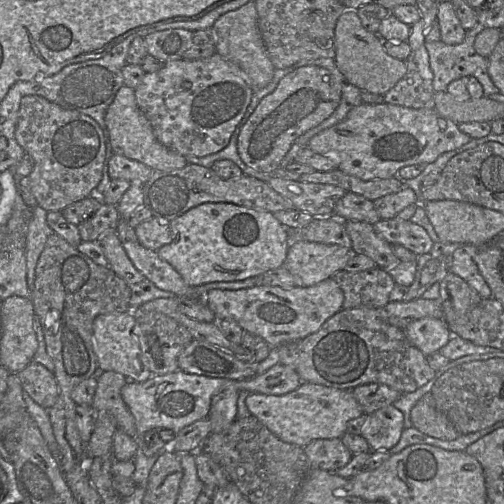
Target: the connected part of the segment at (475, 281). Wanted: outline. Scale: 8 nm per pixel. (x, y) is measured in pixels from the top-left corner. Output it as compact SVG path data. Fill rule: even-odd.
M461 244L453 254L451 273L462 278L483 298L491 298L492 290L480 273L474 256L478 248L475 245Z

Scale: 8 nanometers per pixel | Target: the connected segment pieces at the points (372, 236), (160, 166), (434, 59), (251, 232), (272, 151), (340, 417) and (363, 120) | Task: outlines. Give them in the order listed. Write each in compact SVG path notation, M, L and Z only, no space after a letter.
M346 221L344 227L357 255L369 257L377 267L386 272L401 262L393 253L392 245L378 236L373 225L360 221Z
M123 85L117 92L113 102L105 114L107 139L114 153L137 160L154 171L182 169L187 165L185 156L172 151L156 137L150 121L139 108L135 89Z
M478 22L466 31L466 38L458 45L448 45L441 40L426 42L435 92L445 92L452 81L472 76L481 83L484 96L500 93L489 75L488 58L479 55L474 47L476 36L484 29Z
M204 203L198 205L170 222L172 242L158 251L161 259L168 262L191 287L211 282L242 281L260 276L283 266L289 249L286 229L268 211L254 210L233 203Z
M313 64L294 69L280 80L273 92L262 98L242 127L237 142L240 158L255 171L263 173L275 171L300 136L332 115L340 103L341 96L341 84L329 70Z
M302 383L296 390L284 395L250 393L246 399L246 405L251 415L279 439L301 448L315 439L341 439L347 433L348 422L363 415L363 410L353 397L352 390L342 390L314 383Z
M388 103L365 104L352 108L344 120L313 136L307 147L319 154L334 156L337 168L364 181L396 177L398 171L410 165L427 165L450 151L455 151L472 138L461 132L458 125L444 118L435 109L414 109Z

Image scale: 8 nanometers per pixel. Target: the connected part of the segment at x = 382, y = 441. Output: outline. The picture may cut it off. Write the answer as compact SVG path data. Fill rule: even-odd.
M389 405L367 415L361 436L372 451L388 451L399 442L403 430L403 413Z

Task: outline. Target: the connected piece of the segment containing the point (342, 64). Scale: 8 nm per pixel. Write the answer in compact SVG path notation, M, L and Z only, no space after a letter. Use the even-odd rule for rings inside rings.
M356 12L343 13L335 26L336 65L347 81L362 91L384 95L403 78L406 62L390 56L378 34L366 30Z

